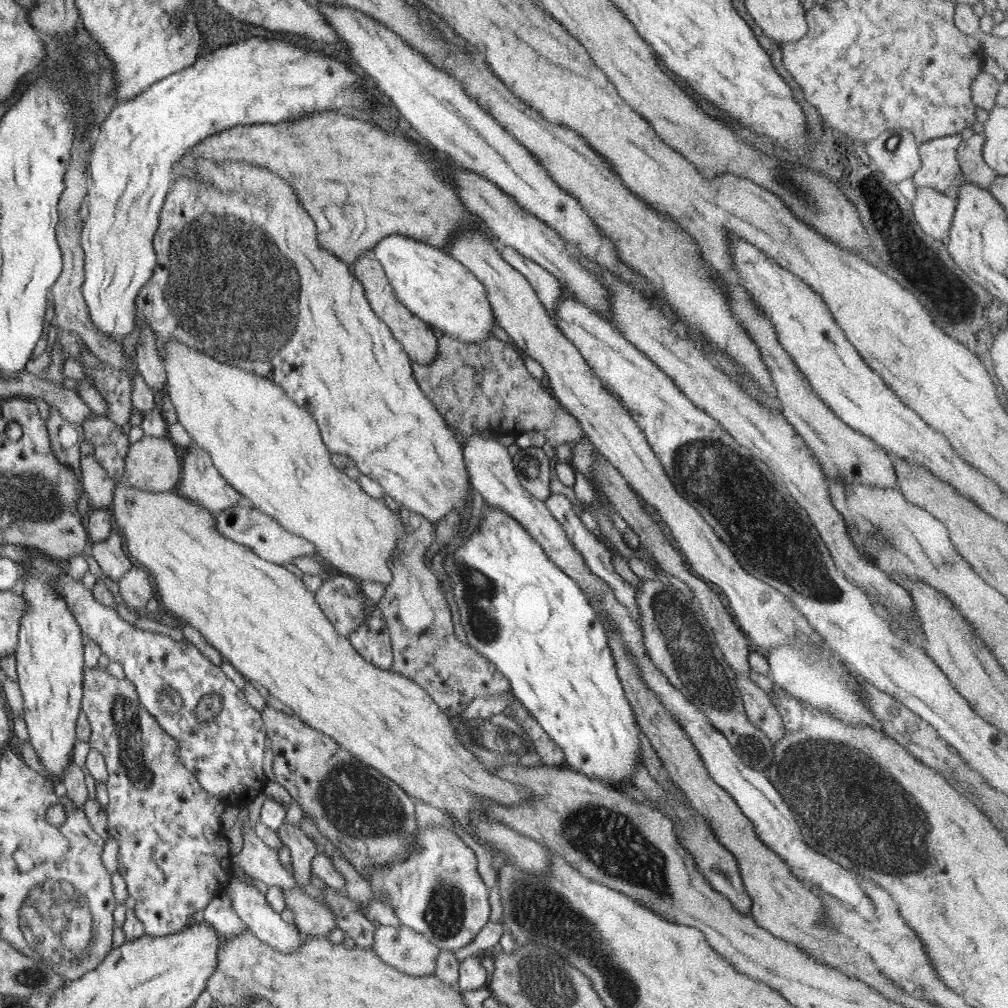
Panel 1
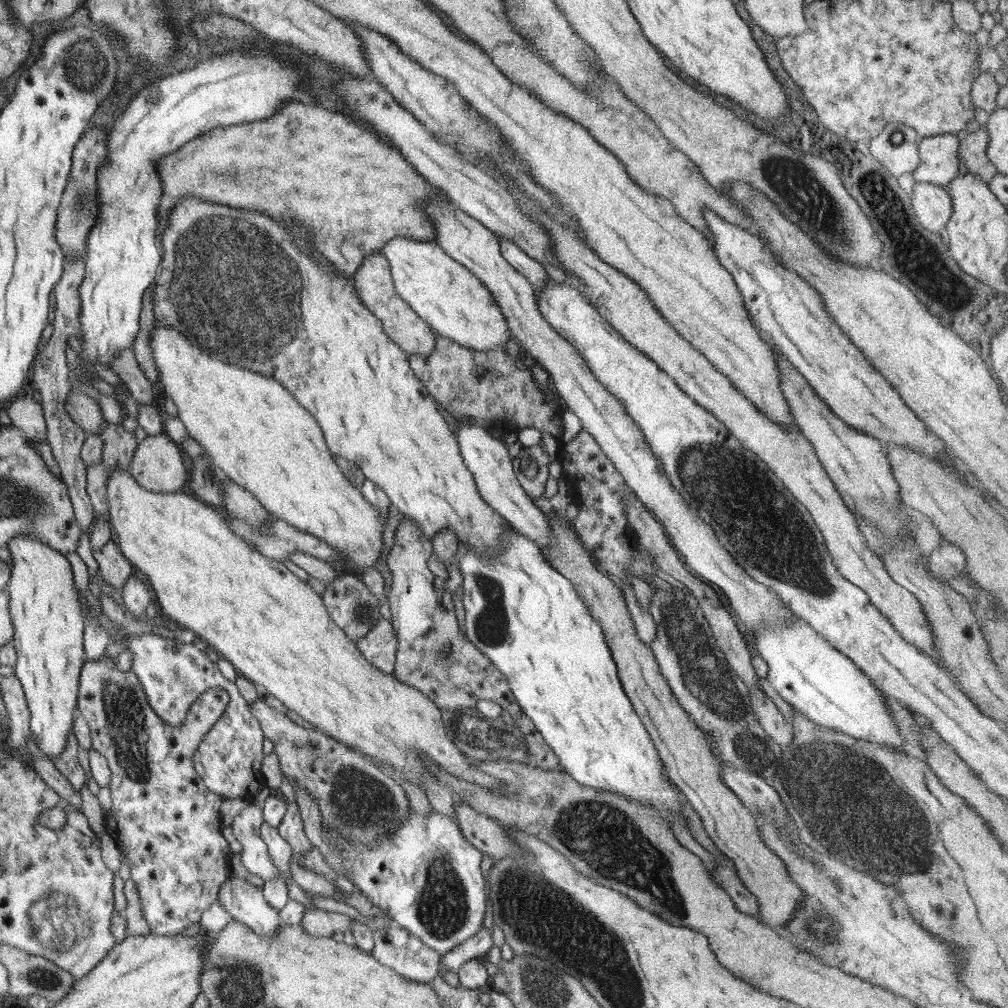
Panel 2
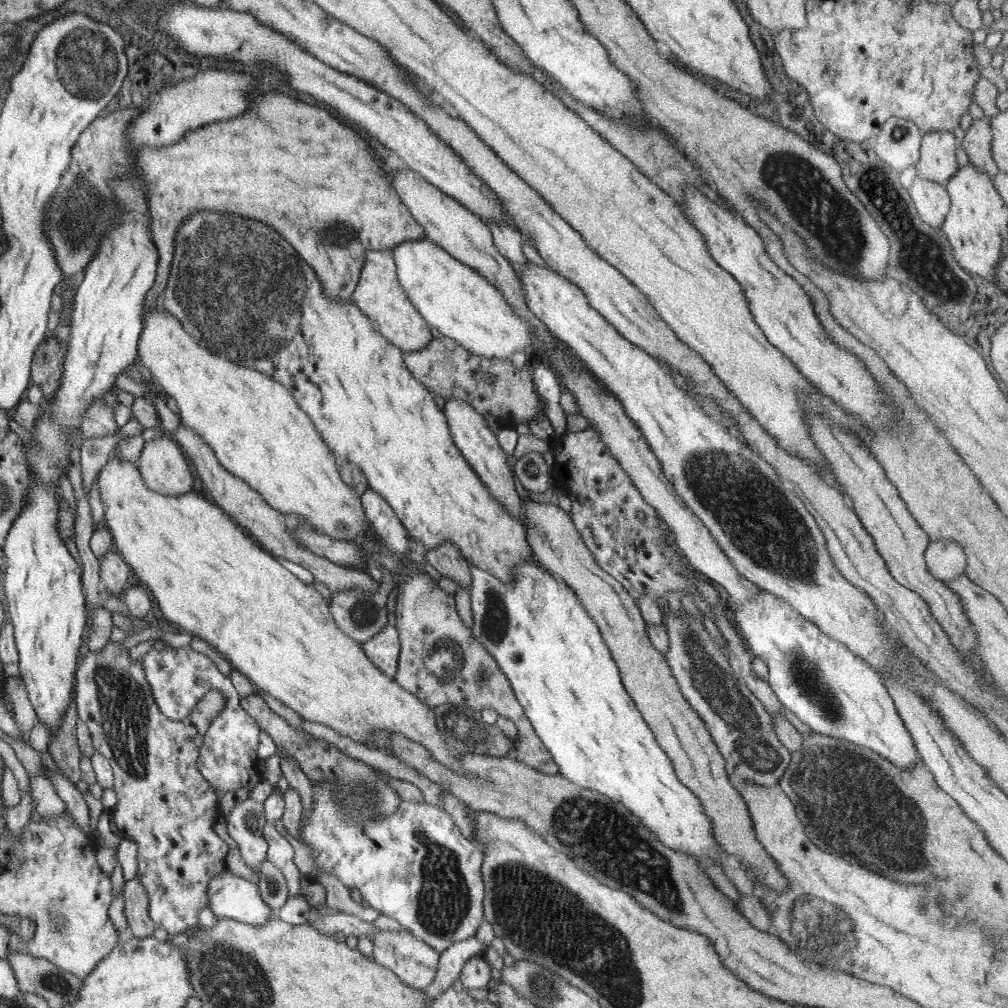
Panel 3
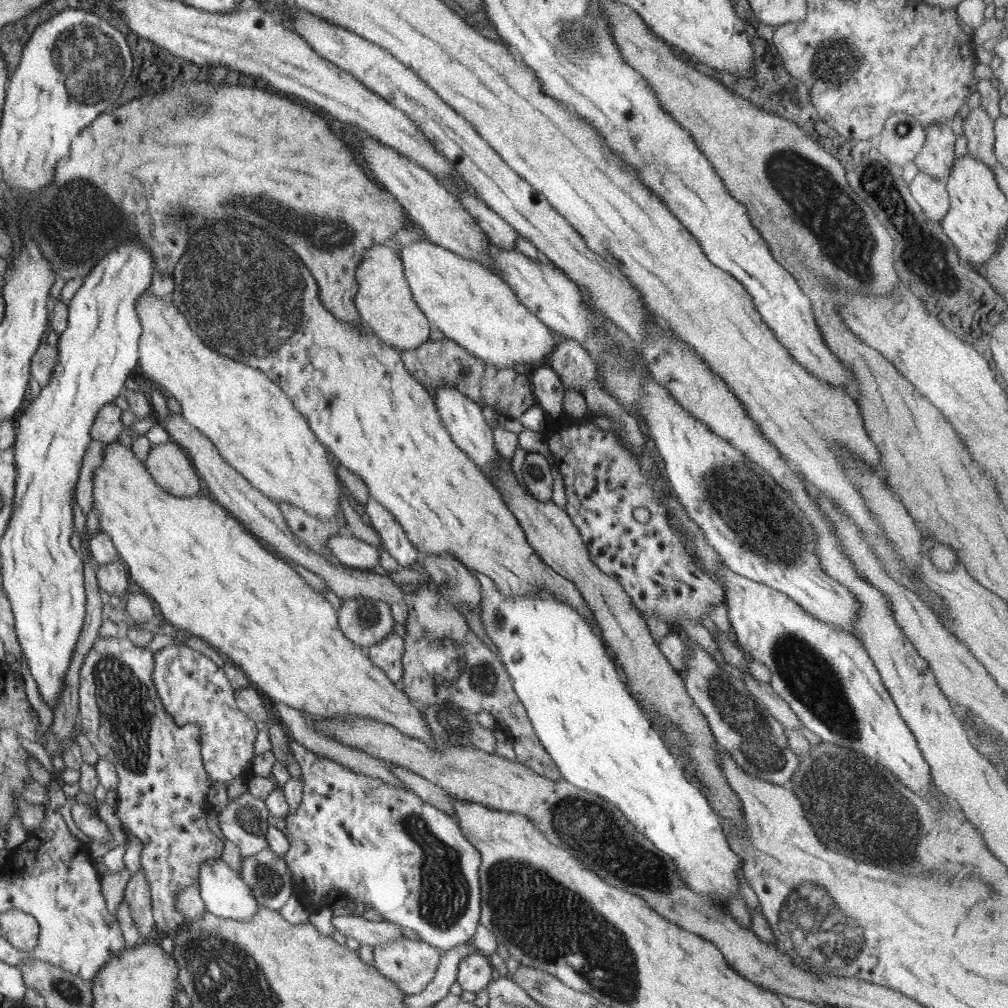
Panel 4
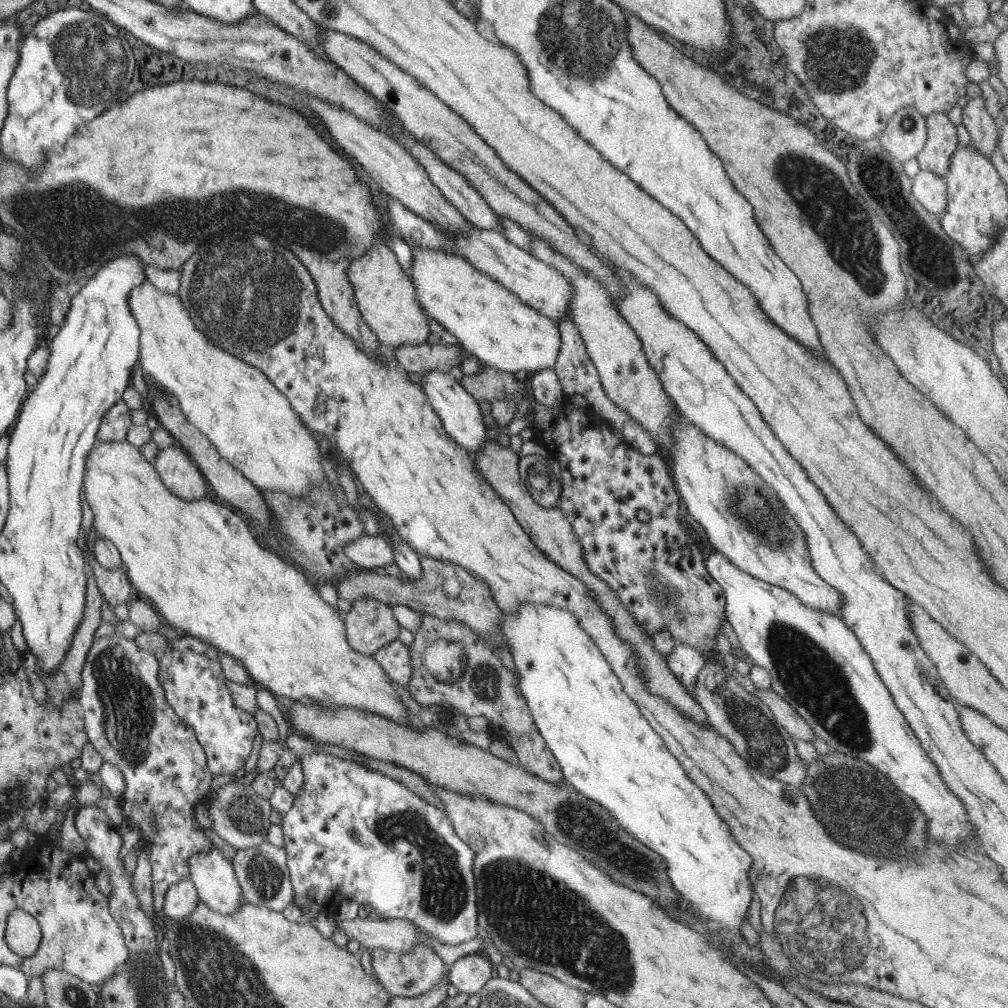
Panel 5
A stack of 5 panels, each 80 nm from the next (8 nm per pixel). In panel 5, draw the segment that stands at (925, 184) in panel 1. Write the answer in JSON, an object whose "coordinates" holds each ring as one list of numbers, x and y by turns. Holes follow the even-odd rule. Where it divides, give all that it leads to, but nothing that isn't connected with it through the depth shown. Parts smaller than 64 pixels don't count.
{"coordinates":[[936,112,926,118,927,141,916,159,922,169,928,169,934,174,945,178,952,153,960,144,956,135,956,127,947,114]]}

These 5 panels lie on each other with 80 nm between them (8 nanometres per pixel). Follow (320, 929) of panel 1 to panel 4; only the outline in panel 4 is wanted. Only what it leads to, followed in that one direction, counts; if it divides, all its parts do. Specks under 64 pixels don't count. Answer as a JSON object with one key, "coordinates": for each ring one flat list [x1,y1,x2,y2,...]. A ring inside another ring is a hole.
{"coordinates":[[352,914,333,917,332,923,335,930,347,938,354,938,359,944,369,944,372,947,403,938,400,925,386,920,370,921,362,916]]}

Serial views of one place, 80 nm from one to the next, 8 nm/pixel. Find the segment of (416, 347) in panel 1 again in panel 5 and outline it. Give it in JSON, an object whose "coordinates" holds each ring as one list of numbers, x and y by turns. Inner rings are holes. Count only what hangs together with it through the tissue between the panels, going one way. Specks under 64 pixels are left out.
{"coordinates":[[386,245,372,246,362,256,352,260,347,268,347,279,353,288,357,309,361,312,365,324,372,329,382,346,399,347,402,345,422,345,430,334,427,315,417,301,415,286,411,278,397,261,394,251]]}

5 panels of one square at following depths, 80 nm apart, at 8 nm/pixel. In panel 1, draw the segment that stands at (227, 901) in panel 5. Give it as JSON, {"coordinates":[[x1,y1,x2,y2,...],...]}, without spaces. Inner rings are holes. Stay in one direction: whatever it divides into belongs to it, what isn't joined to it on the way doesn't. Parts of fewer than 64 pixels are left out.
{"coordinates":[[232,879,231,884,225,890,230,898,231,906,234,912,238,914,240,920,245,922,248,929,252,931,262,942,268,943,271,947,280,952,291,953,295,951,306,938,296,927,296,924,288,924,280,918,277,913,265,899,265,895,260,893,257,887,240,882,238,879]]}

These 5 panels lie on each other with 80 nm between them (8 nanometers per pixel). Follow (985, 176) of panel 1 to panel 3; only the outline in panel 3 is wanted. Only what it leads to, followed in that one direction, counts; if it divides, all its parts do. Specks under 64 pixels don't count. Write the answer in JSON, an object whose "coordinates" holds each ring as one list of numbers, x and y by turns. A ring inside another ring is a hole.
{"coordinates":[[989,118,974,120,966,131,961,144,969,162,984,169,992,178,998,174,999,168,991,153,992,127]]}

